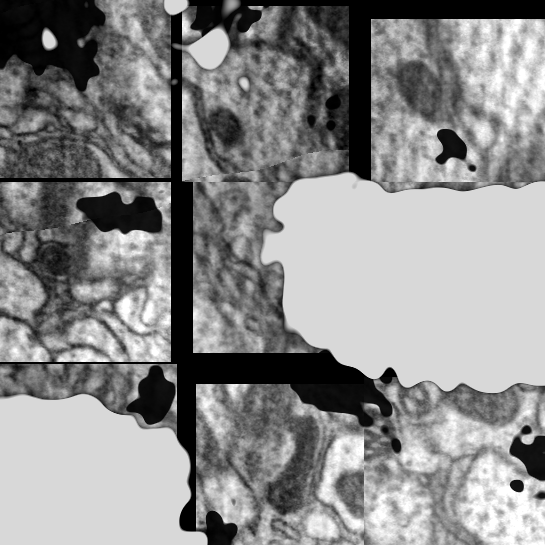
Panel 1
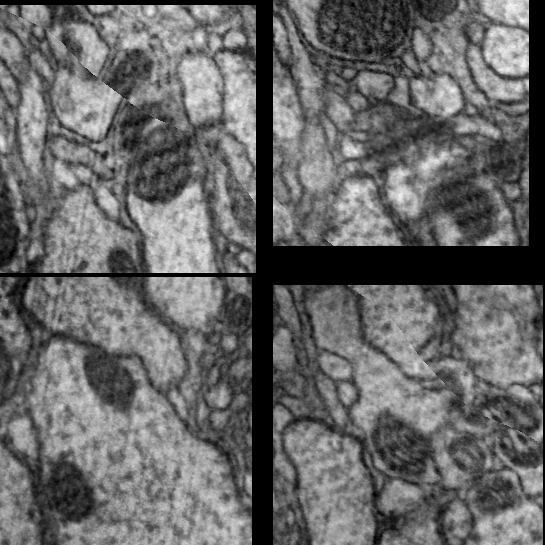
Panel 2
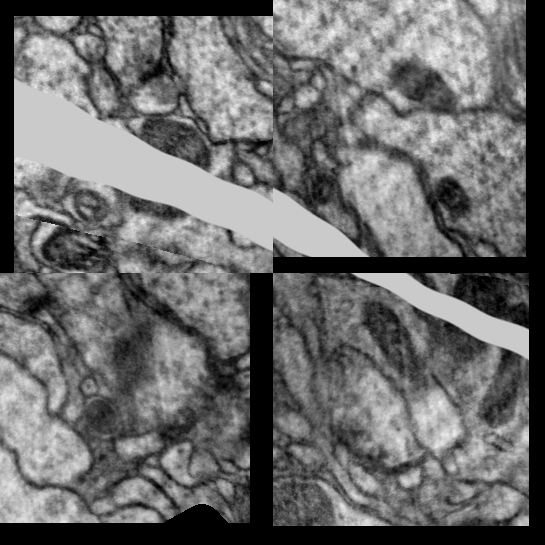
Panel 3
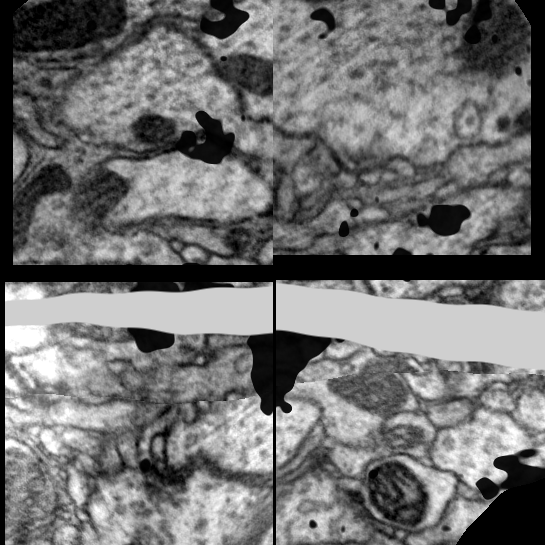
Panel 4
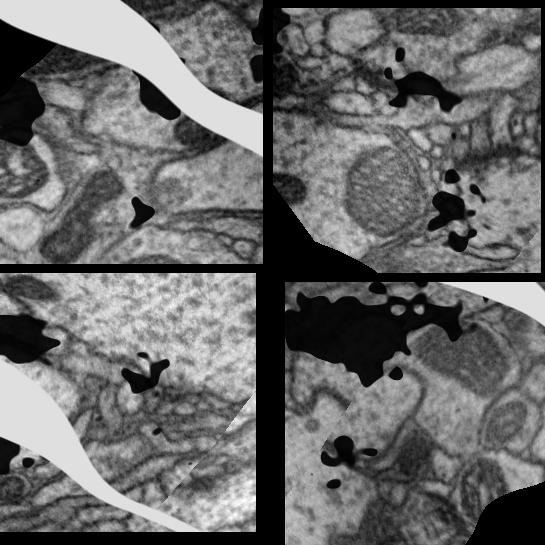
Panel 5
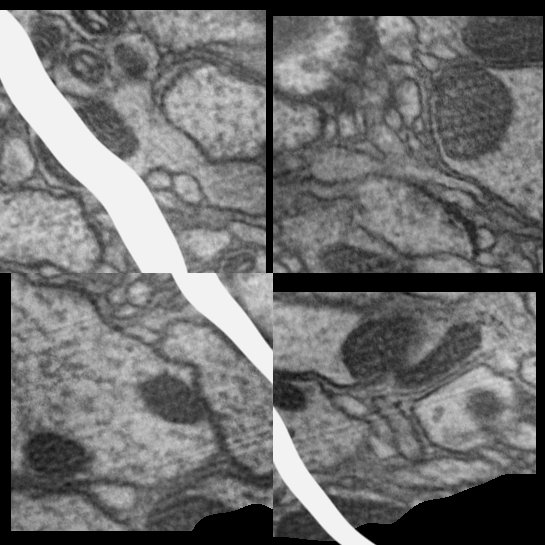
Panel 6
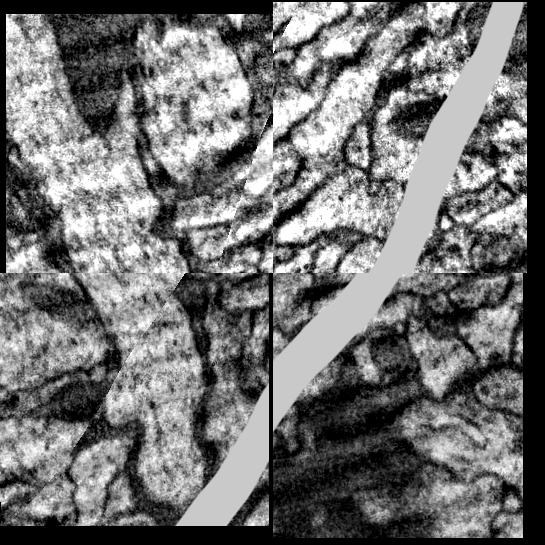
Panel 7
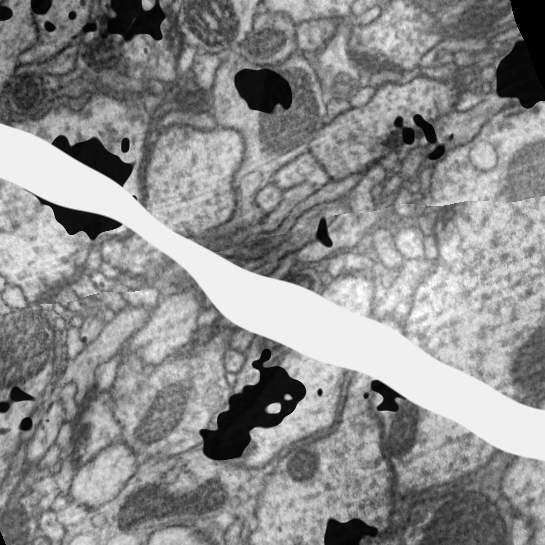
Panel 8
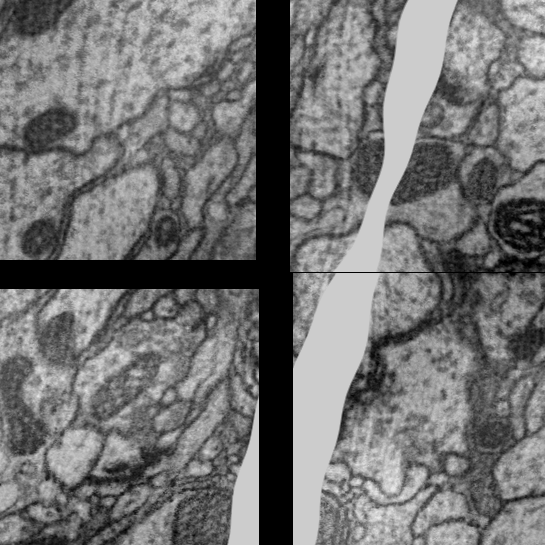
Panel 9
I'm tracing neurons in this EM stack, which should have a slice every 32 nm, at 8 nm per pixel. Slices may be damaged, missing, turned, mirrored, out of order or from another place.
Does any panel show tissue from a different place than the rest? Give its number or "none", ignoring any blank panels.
7

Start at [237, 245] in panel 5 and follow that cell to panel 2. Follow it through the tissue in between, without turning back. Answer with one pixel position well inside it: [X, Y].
[247, 258]

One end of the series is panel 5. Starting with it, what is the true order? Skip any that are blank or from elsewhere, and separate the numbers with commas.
5, 8, 9, 4, 1, 3, 6, 2

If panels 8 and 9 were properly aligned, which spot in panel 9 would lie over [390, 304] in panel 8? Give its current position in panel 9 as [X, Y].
[127, 147]

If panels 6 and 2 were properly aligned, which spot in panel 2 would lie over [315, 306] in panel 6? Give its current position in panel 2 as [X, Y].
[207, 229]

